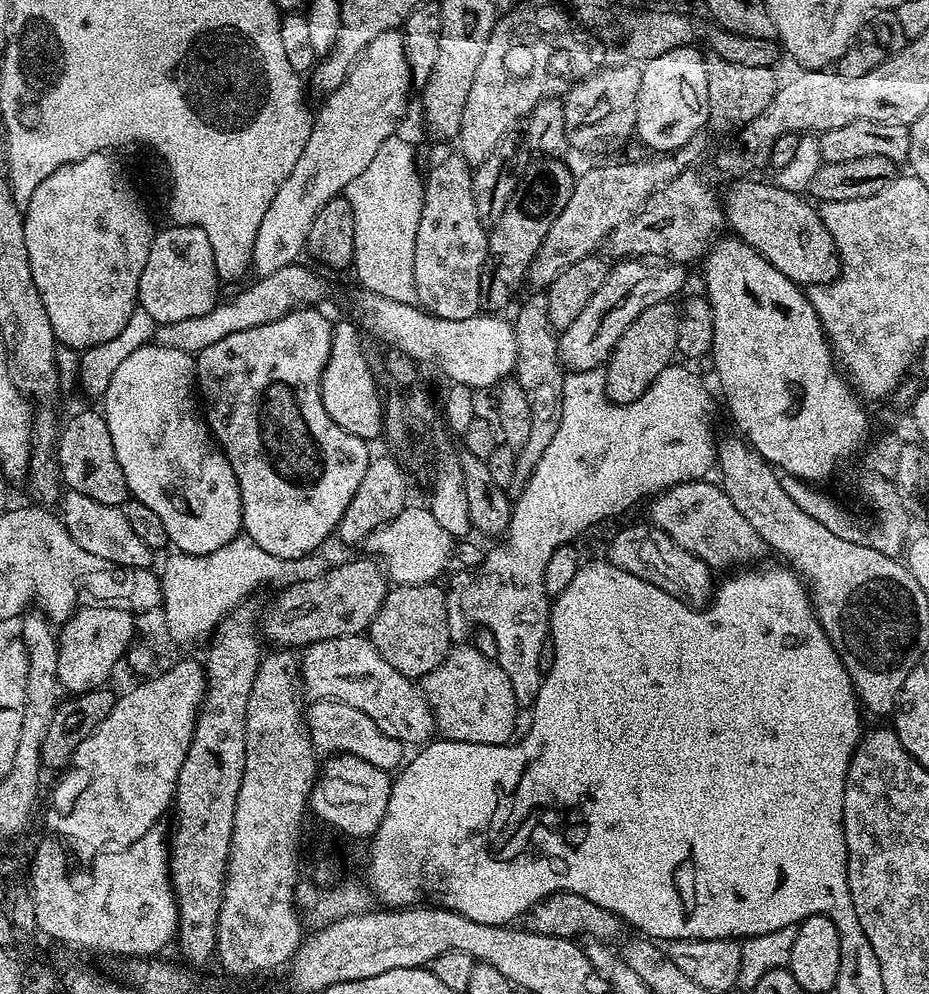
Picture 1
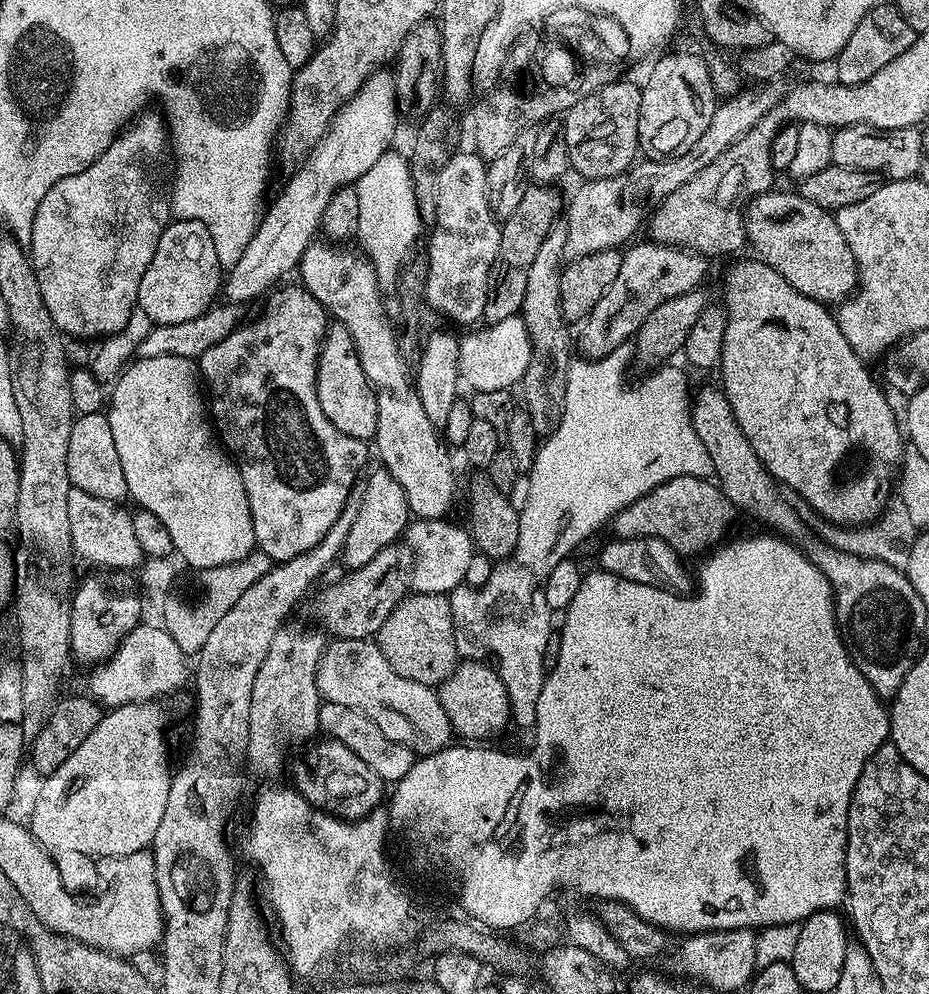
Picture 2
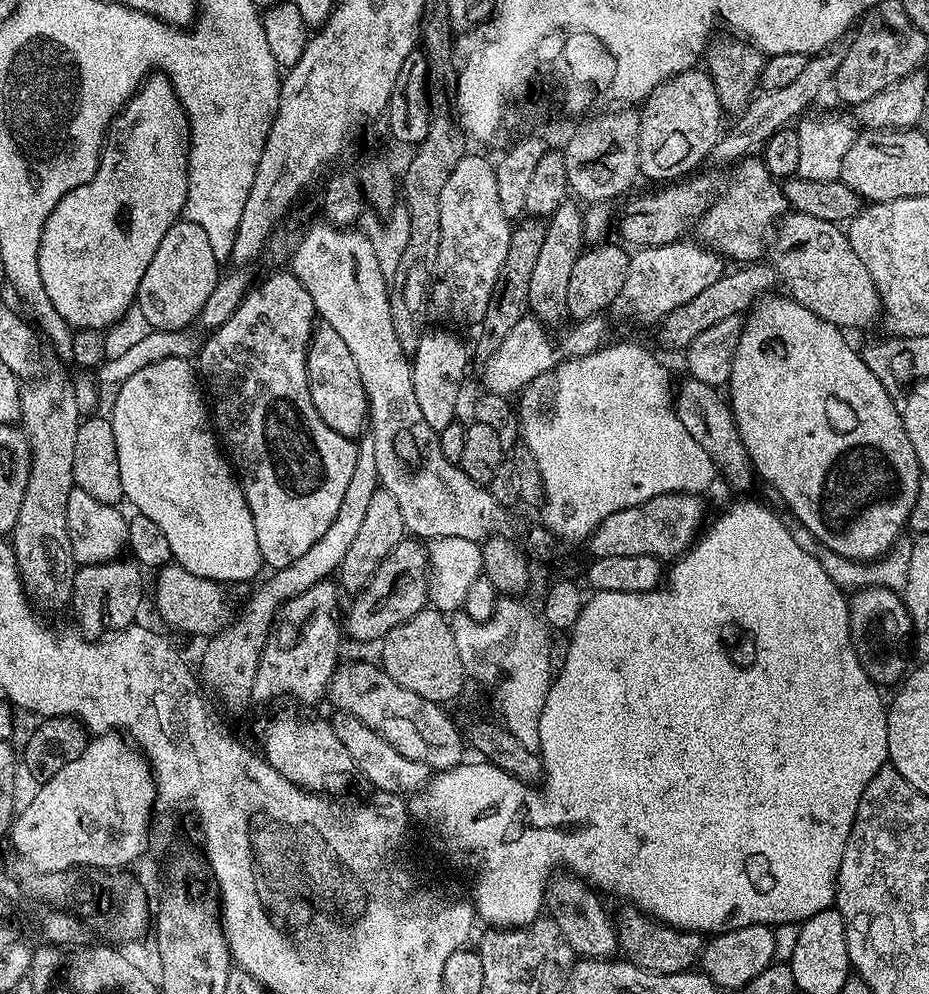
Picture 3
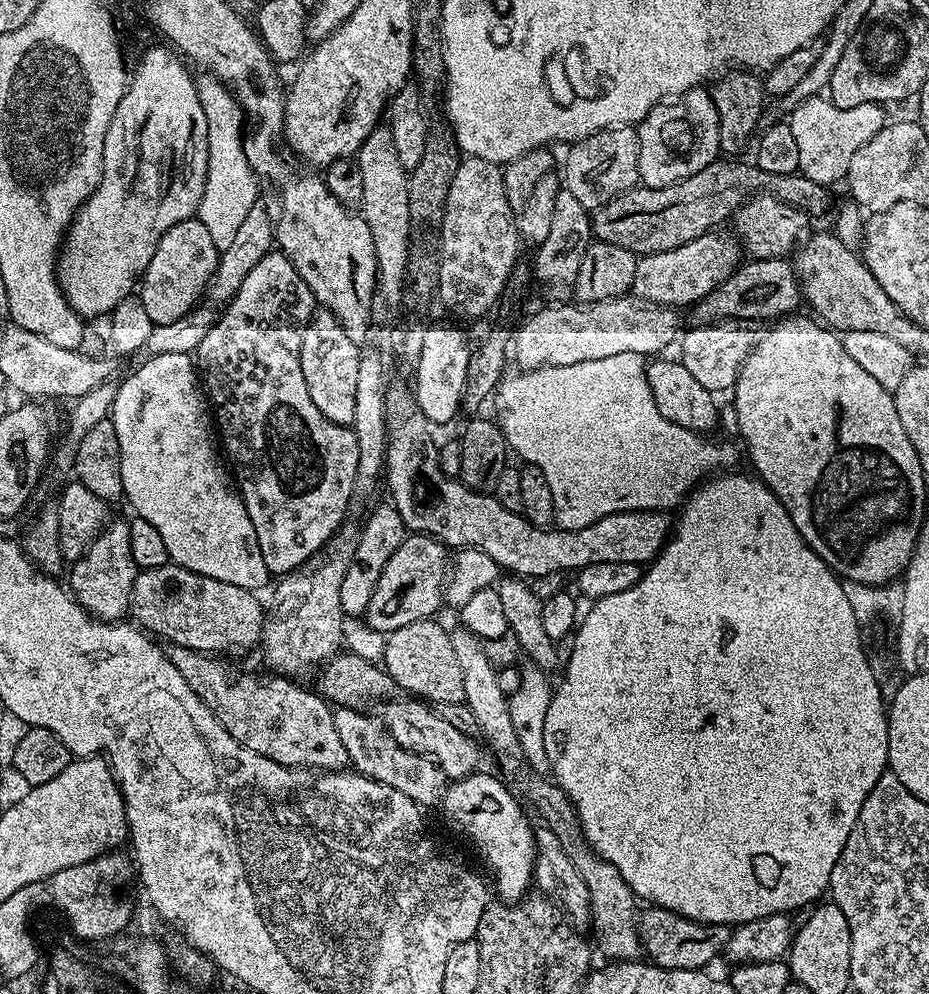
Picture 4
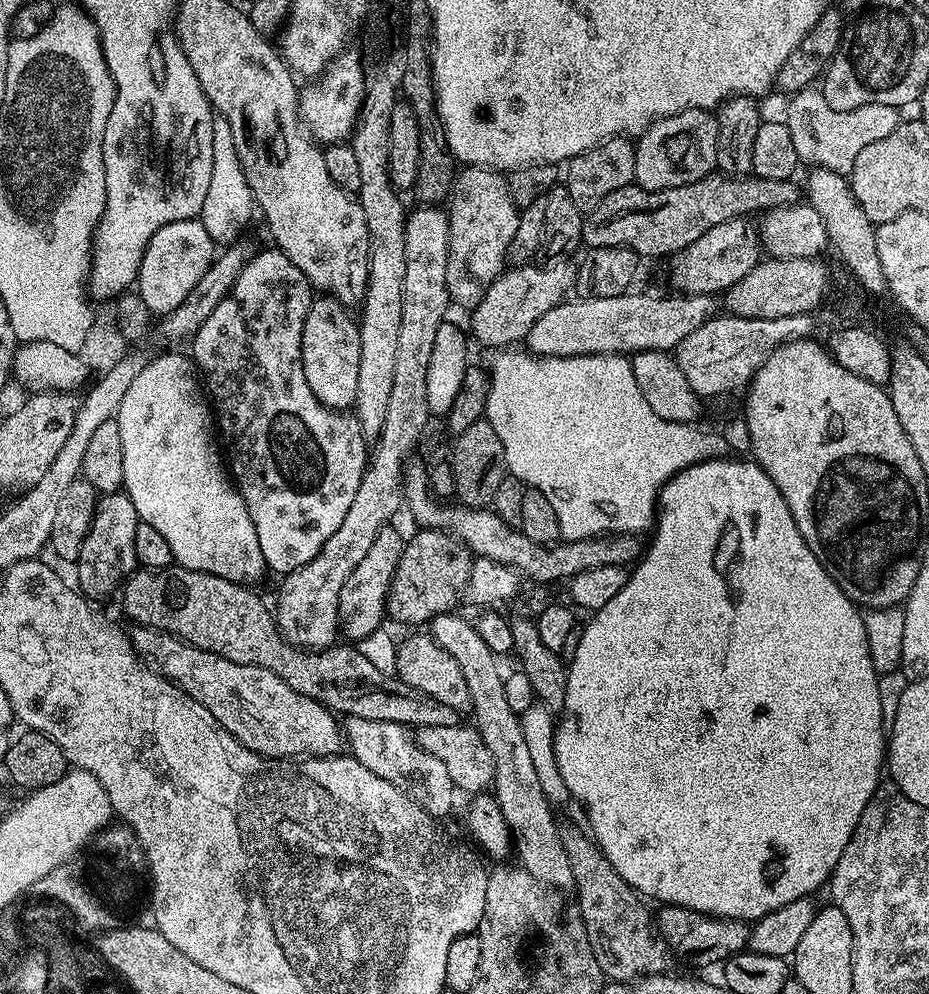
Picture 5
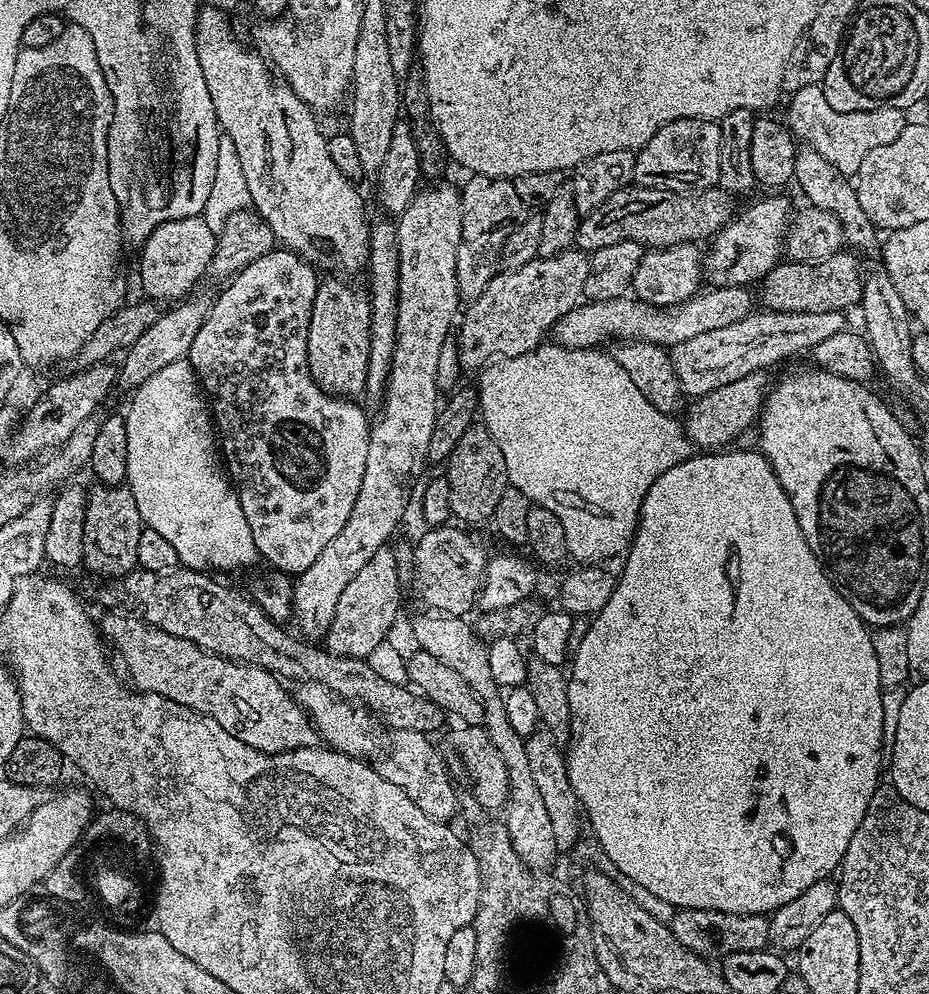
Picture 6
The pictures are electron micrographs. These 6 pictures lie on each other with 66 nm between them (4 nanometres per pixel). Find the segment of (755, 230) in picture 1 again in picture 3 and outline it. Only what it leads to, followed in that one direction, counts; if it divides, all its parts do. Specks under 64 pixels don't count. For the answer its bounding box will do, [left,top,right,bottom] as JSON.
[771,210,881,330]

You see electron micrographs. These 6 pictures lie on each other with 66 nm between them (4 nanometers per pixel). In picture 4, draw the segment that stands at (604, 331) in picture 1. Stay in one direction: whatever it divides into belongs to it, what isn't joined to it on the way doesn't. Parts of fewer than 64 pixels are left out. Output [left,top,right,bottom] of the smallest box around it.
[631,231,742,306]

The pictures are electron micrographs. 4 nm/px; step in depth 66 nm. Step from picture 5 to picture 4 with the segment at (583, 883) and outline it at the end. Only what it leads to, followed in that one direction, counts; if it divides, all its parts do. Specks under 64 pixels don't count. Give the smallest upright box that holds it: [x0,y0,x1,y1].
[524,774,642,962]

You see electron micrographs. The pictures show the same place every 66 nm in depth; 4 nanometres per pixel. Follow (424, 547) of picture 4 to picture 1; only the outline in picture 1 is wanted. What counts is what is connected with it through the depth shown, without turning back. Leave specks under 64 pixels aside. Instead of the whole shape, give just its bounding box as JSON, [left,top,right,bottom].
[262,558,390,650]

